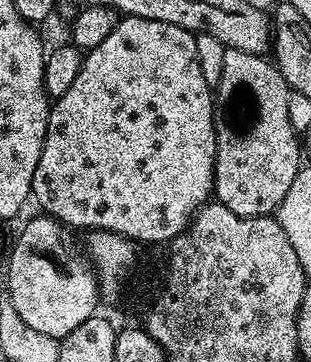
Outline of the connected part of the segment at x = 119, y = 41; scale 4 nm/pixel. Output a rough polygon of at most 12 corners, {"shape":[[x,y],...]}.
{"shape":[[127,16],[52,101],[32,199],[175,239],[213,196],[187,29]]}

